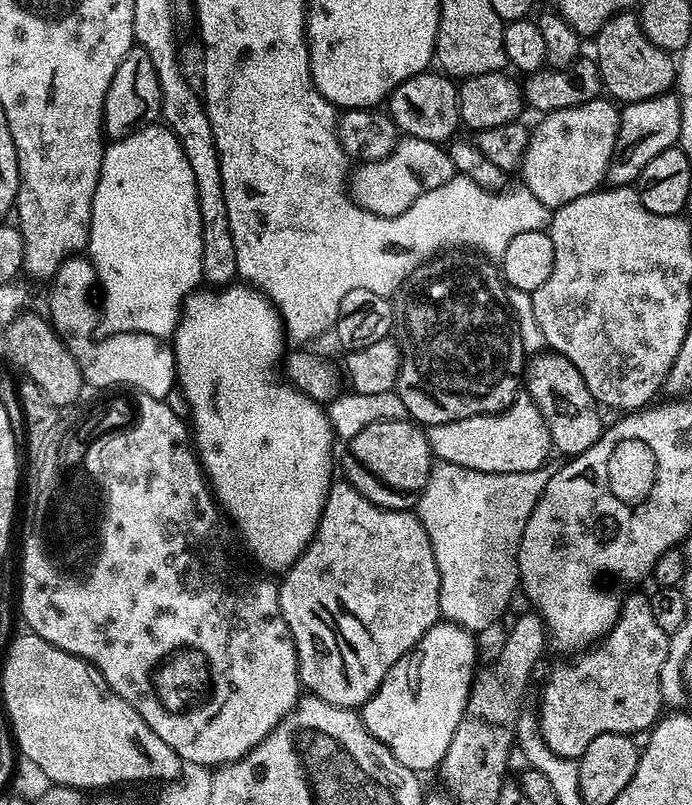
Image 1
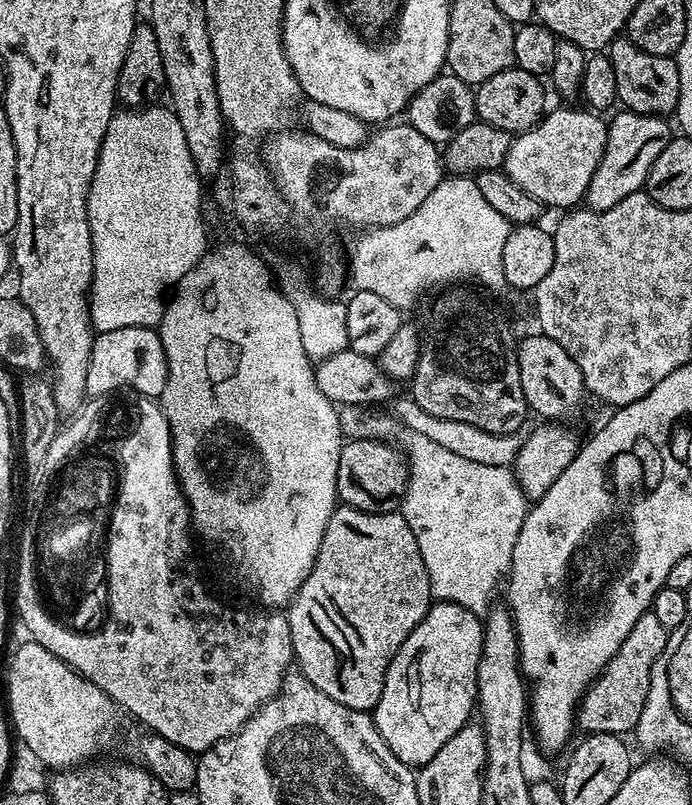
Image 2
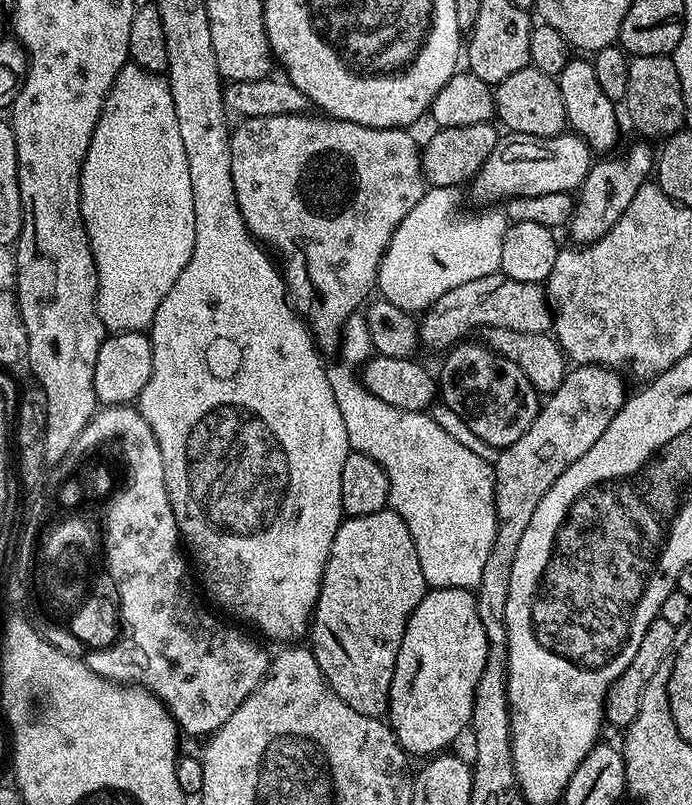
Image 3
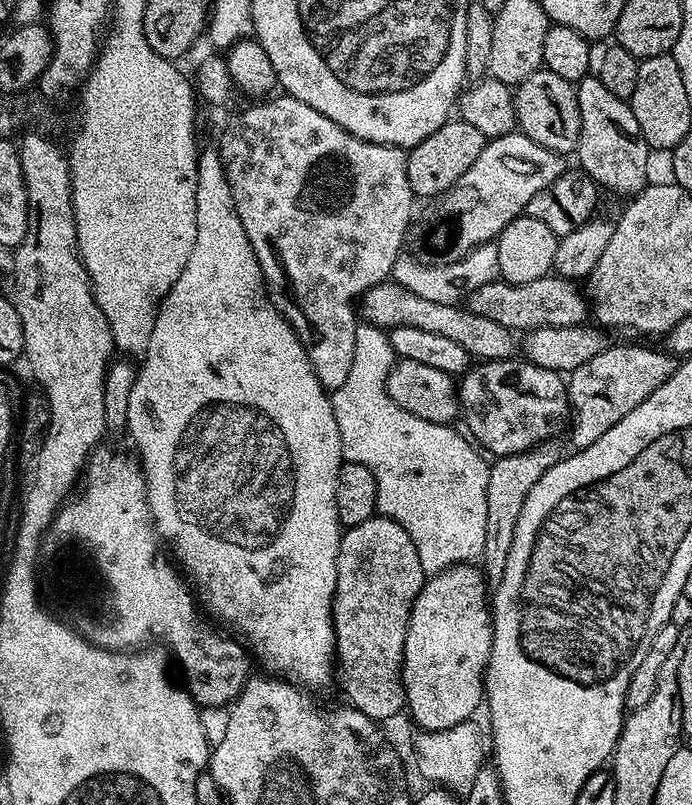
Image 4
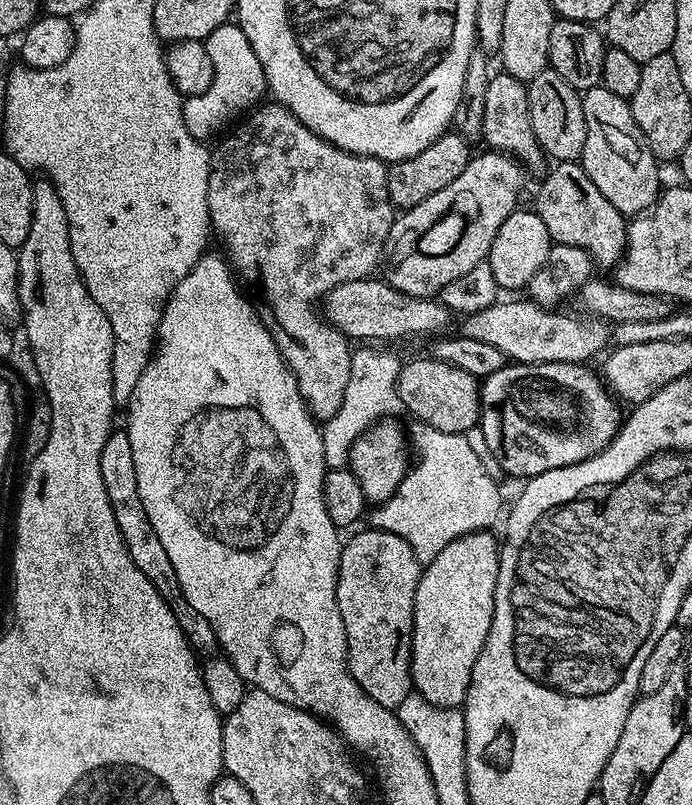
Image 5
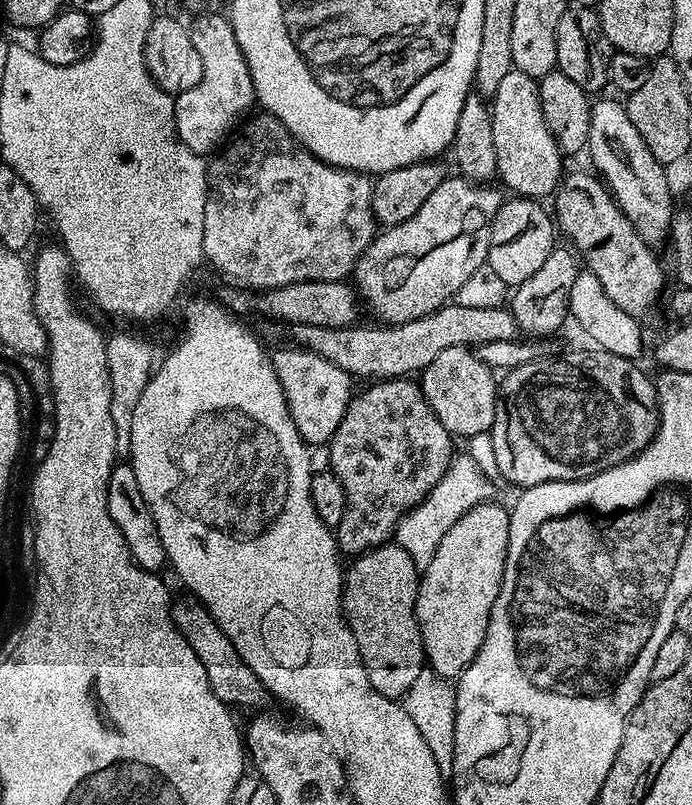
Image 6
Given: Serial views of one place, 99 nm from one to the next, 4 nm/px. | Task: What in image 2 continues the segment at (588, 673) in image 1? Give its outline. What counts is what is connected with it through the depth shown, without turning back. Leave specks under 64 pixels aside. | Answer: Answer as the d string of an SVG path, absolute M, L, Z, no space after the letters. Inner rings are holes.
M651 610L644 612L642 618L634 622L634 630L630 630L618 654L600 671L578 705L578 724L585 728L585 733L625 734L635 729L638 718L642 718L642 706L646 706L650 674L664 652L669 635L669 629L664 628L658 618L654 618Z

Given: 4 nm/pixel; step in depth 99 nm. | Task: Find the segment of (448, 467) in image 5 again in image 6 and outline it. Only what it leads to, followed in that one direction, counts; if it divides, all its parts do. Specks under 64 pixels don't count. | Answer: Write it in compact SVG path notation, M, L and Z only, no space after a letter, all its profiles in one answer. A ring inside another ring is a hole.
M453 455L452 465L446 470L442 482L428 492L426 499L417 508L412 508L398 522L396 527L395 543L399 544L410 558L414 558L414 566L425 569L430 566L430 558L434 558L434 550L438 550L438 542L446 538L450 526L458 522L474 506L485 503L492 492L492 484L486 473L480 469L480 464L472 456Z

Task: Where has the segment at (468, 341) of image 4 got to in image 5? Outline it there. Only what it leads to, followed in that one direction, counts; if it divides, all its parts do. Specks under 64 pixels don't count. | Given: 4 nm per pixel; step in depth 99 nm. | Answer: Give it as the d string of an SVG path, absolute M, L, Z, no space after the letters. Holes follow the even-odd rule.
M376 279L342 282L342 286L334 286L334 290L324 295L324 319L333 324L342 335L347 336L349 341L388 342L384 340L402 340L406 336L435 337L449 331L448 323L454 320L454 314L439 299L402 294L400 290L394 290L387 279Z

